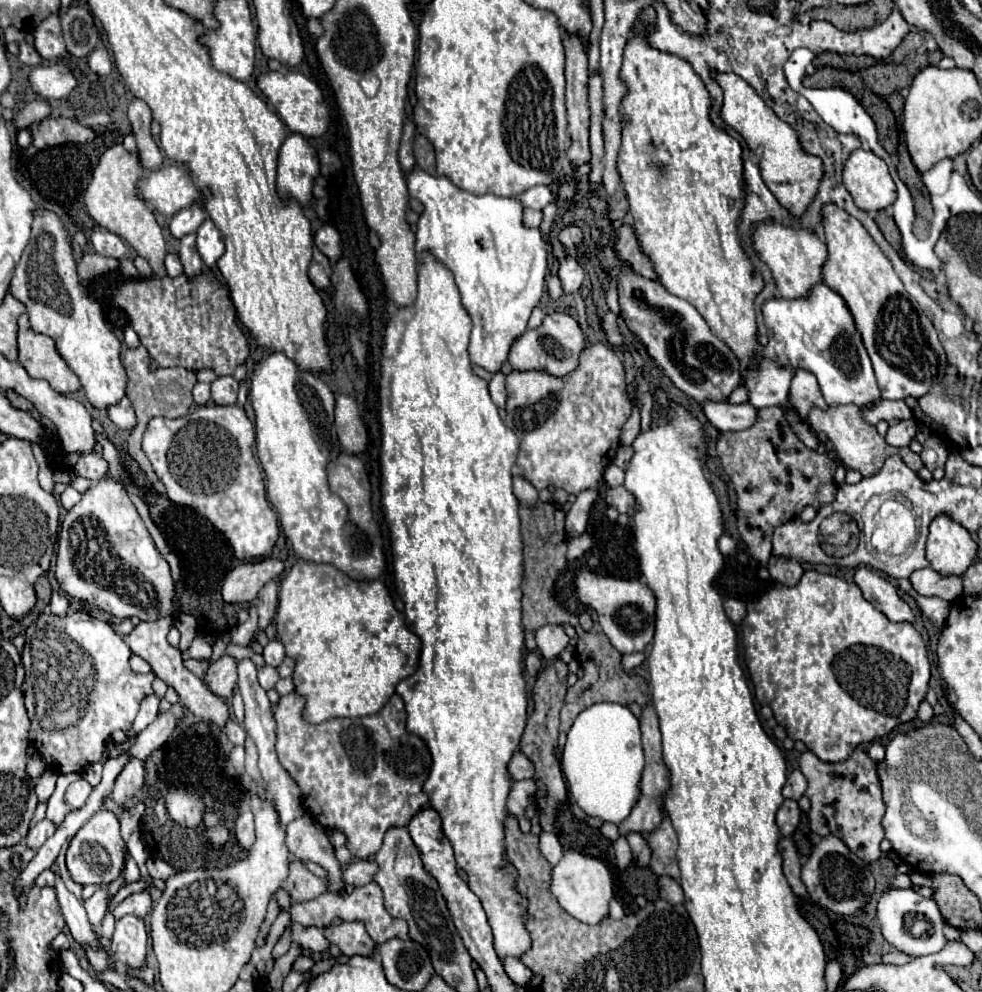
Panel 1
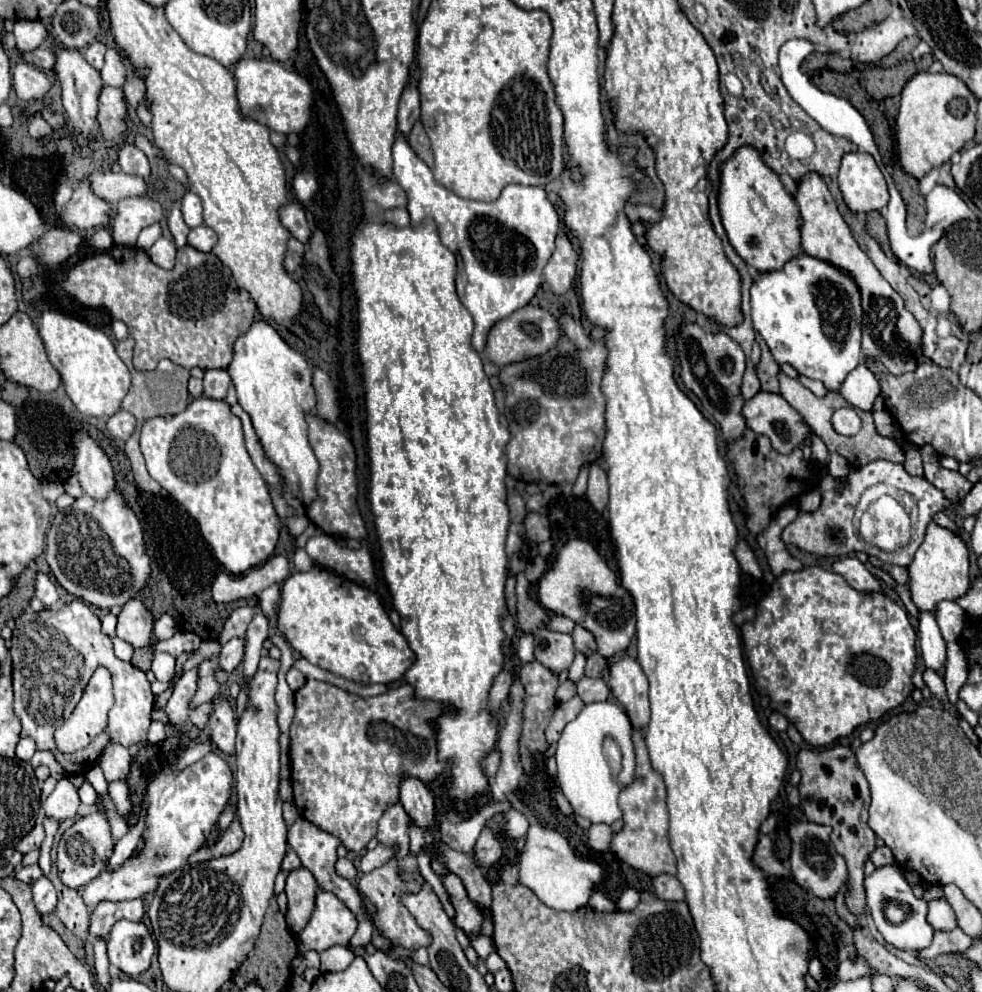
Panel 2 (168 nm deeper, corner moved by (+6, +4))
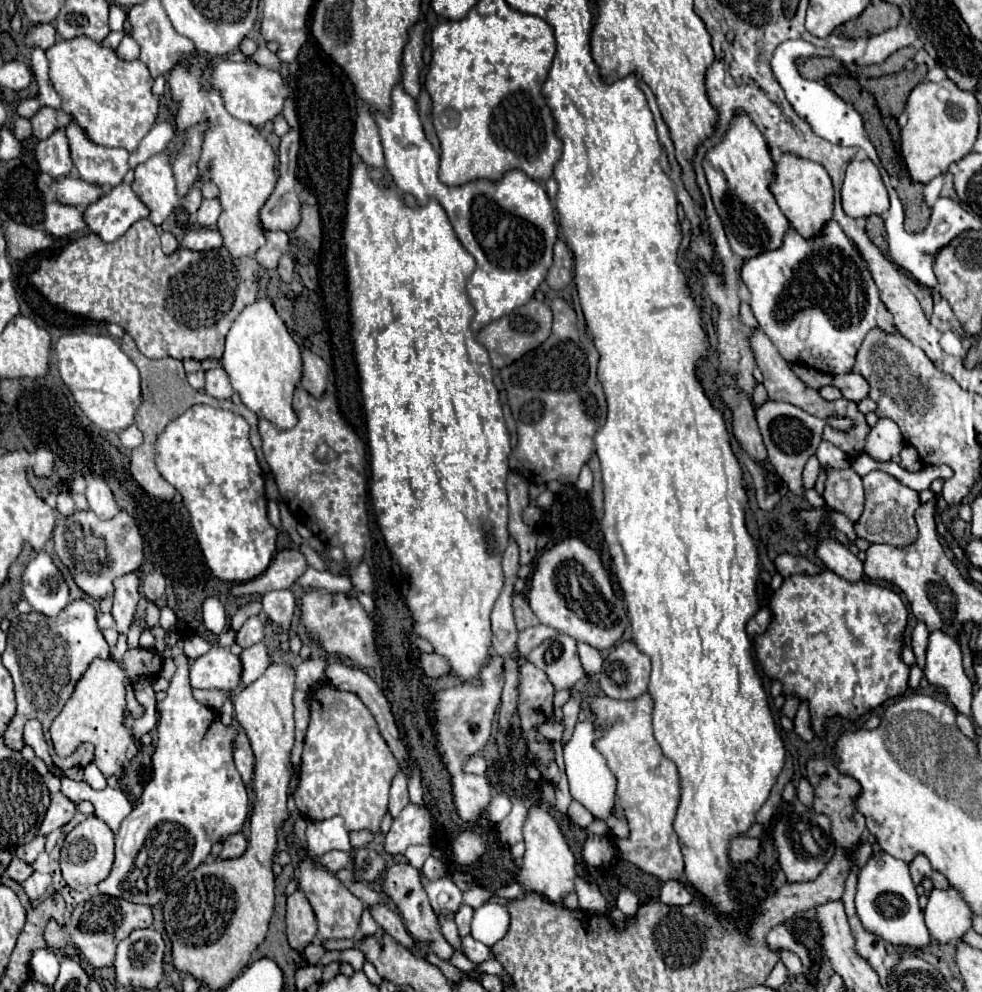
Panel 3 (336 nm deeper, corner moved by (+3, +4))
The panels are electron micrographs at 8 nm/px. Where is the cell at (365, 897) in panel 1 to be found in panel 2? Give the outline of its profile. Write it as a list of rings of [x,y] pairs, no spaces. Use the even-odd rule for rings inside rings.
[[[409,854],[409,856],[401,858],[401,860],[393,858],[385,866],[381,866],[381,868],[365,874],[359,880],[359,884],[357,884],[357,892],[363,898],[365,916],[373,922],[375,930],[379,934],[383,934],[393,946],[401,946],[401,948],[407,948],[407,950],[417,950],[417,948],[427,946],[431,942],[429,932],[421,930],[415,924],[415,918],[409,914],[409,910],[399,902],[399,896],[403,892],[417,892],[421,888],[421,882],[423,882],[423,876],[419,874],[419,868],[417,868],[415,858]],[[399,870],[403,870],[403,874],[399,874]],[[371,908],[373,908],[373,914],[369,912]]]

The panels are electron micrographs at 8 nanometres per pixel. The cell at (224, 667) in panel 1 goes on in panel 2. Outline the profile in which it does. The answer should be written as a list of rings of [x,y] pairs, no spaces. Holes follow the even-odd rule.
[[[233,638],[227,644],[223,644],[221,654],[217,658],[217,664],[221,670],[231,674],[241,660],[243,660],[243,638]]]

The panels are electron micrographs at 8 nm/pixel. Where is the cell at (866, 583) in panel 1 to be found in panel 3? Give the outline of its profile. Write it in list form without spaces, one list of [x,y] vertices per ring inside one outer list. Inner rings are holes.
[[[832,538],[822,540],[816,548],[816,554],[828,570],[836,572],[838,576],[842,576],[850,582],[856,582],[856,580],[864,578],[862,562],[846,546],[842,546],[840,542],[836,542]]]

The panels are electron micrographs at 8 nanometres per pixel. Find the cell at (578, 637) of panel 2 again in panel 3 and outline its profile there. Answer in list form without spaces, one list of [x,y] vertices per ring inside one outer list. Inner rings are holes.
[[[578,644],[578,654],[580,654],[580,660],[582,660],[582,668],[588,676],[594,676],[600,672],[602,668],[602,656],[596,648],[588,646],[588,644]]]

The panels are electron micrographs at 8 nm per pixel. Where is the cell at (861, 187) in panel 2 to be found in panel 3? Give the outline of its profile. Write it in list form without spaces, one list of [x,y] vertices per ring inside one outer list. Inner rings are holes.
[[[852,160],[842,184],[842,208],[852,218],[868,218],[888,210],[888,192],[872,160]]]

